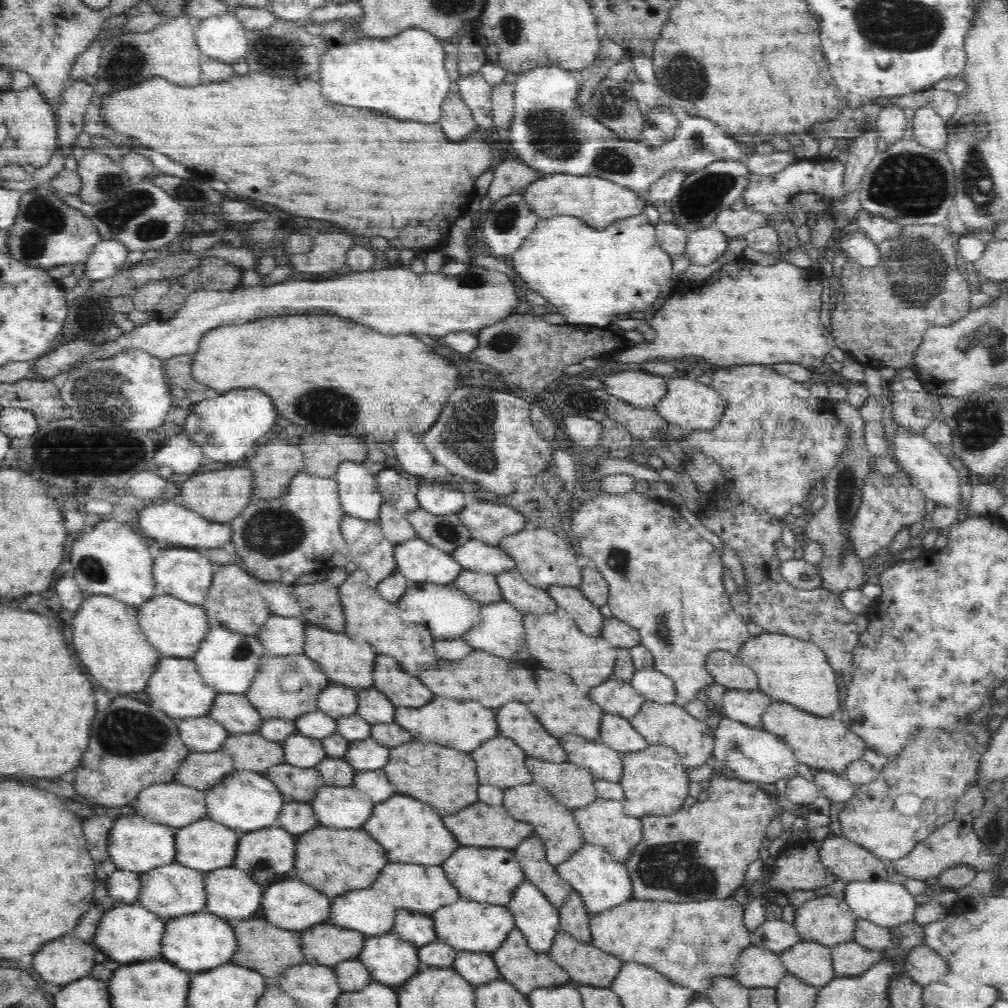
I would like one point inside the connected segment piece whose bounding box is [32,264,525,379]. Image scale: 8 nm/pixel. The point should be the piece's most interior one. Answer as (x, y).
(398, 301)

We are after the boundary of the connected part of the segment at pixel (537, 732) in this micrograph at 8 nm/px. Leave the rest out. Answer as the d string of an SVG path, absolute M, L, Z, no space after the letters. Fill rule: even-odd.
M508 702L506 706L500 706L496 712L496 720L498 720L500 734L512 738L516 745L525 750L527 756L551 763L561 763L567 760L566 751L560 746L558 738L548 734L548 731L542 728L542 724L526 710L526 704Z

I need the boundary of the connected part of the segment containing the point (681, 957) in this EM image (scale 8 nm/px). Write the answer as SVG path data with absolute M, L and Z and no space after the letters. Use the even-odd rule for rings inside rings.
M732 896L688 902L640 902L630 899L614 908L593 914L589 920L590 942L601 951L612 953L625 963L638 963L653 968L670 982L694 989L703 995L716 976L734 978L738 972L738 956L751 946L750 934L744 925L744 909Z

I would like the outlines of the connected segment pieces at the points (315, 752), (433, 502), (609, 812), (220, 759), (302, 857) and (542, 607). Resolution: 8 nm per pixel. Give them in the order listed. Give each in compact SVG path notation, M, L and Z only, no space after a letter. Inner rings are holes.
M296 732L282 742L285 762L297 767L315 767L327 757L320 739Z
M426 480L421 481L416 495L419 508L436 515L454 514L466 506L462 492L442 484L426 484Z
M596 797L594 802L573 809L572 814L582 831L583 840L593 845L605 846L612 858L618 862L623 863L632 854L642 838L642 818L645 815L633 814L626 797L618 800ZM636 816L640 816L640 818L636 818Z
M190 752L180 765L173 780L198 790L206 791L222 782L234 770L233 758L226 752Z
M318 826L296 838L294 872L296 878L314 886L326 896L340 896L350 890L368 888L388 864L386 852L364 830L332 830Z
M518 568L497 575L497 583L503 601L512 604L523 615L552 614L558 608L545 589L527 583Z

